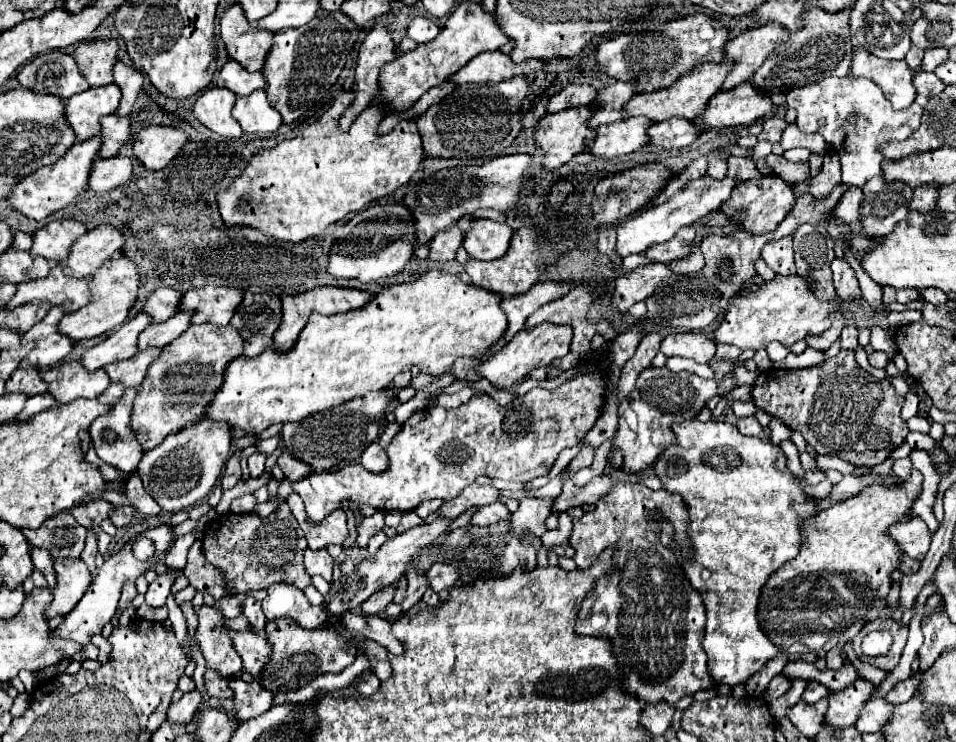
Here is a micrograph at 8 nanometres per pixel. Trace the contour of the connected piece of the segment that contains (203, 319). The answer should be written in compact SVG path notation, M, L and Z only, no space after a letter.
M205 285L199 289L189 289L181 297L181 309L193 311L193 323L215 323L227 325L233 311L241 303L243 289L237 287L215 287Z

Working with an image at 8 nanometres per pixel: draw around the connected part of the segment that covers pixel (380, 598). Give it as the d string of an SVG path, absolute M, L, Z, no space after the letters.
M391 585L389 587L391 589L391 593L389 591L379 591L379 593L375 593L375 595L371 595L363 605L361 605L361 609L363 609L363 613L369 613L369 615L379 615L391 601L393 601L393 591L395 591L395 585Z

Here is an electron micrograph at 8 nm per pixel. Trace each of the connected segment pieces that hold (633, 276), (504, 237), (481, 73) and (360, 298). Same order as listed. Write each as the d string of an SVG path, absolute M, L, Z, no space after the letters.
M649 263L641 265L635 271L623 275L615 283L613 291L613 303L621 313L627 313L627 309L639 301L645 301L649 295L661 287L663 279L671 275L671 269L667 263Z
M477 219L475 225L465 233L465 251L479 261L493 261L505 255L513 237L513 229L505 223L491 219Z
M493 51L493 53L481 53L475 59L471 59L463 69L459 69L455 75L459 75L459 85L463 83L489 83L489 81L505 81L517 75L531 75L533 71L543 69L543 61L529 59L523 63L513 63L509 55L503 51Z
M317 287L311 291L305 291L301 295L287 295L283 297L283 321L277 329L277 333L273 335L273 345L277 347L277 351L287 351L289 347L293 347L295 339L299 337L299 331L305 327L307 317L317 311L321 315L341 315L345 311L353 311L357 307L363 307L363 303L369 303L369 299L373 299L373 293L369 291L361 291L361 289L349 289L349 287Z

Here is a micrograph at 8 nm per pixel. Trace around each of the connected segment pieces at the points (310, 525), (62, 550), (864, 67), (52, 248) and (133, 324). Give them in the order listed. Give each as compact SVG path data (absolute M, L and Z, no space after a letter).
M297 493L289 495L287 503L291 507L291 513L299 521L309 547L313 547L313 549L325 549L327 545L331 545L331 543L343 543L349 537L347 517L345 517L343 509L331 511L331 515L327 515L321 523L315 523L315 521L311 521L305 515L305 505L301 503L301 497Z
M61 511L61 515L45 519L39 529L23 529L23 533L33 547L43 547L53 559L61 559L81 555L87 529L79 525L69 511Z
M857 47L853 51L851 75L875 81L883 89L885 97L891 99L893 109L905 109L917 97L917 89L913 85L913 71L905 61L889 61L875 57L873 53L865 51L865 47Z
M75 219L67 221L51 221L43 229L39 229L33 235L33 255L43 255L49 261L65 261L69 257L69 247L87 233L87 227L83 223L77 223Z
M143 311L137 313L137 317L123 323L123 327L119 331L115 331L113 335L109 335L103 343L87 349L81 357L81 363L85 365L85 369L95 371L95 369L101 369L113 361L129 359L131 355L135 355L139 351L137 337L149 325L151 325L149 315L145 315Z

